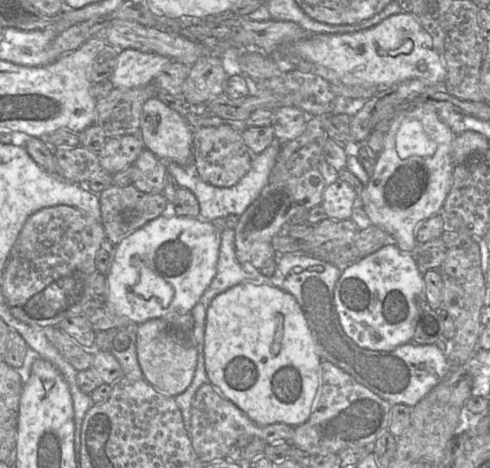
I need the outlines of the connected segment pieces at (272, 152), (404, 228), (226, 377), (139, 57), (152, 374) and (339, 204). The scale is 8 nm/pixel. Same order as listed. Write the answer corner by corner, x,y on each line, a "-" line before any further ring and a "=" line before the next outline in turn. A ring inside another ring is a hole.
274,139
270,146
254,156
249,171
235,185
230,187
217,187
203,181
194,161
186,165
167,162
167,170
175,177
180,187
188,188
196,196
200,204
200,218
212,221
228,215
241,216
269,182
271,171
276,164
282,144
282,142
=
421,104
395,116
385,134
385,145
377,157
374,171
362,191
363,216
373,225
382,228
402,252
412,252
417,242
415,228
425,219
439,214
450,191
454,164
451,158
455,134
440,119
429,104
=
241,283
215,296
207,310
204,357
208,382
210,382
221,395
242,410
256,425
266,426
274,423
284,423
295,428
306,422
310,417
312,404
321,378
321,359
315,351
315,344
304,313
296,298
291,293
269,284
255,285
251,283
=
123,49
117,58
117,65
109,78
113,88
138,88
152,83
157,75
172,60
155,53
135,49
=
154,318
137,327
137,357
144,379
165,396
176,397
190,385
197,365
198,352
193,344
192,332
183,333
172,328
167,318
=
333,177
323,191
321,205
328,218
344,220
352,217
355,199
354,188
338,177

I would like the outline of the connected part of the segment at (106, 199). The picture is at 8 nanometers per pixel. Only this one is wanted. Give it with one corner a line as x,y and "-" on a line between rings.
133,184
128,186
112,185
99,195
101,222
106,239
117,245
130,233
157,218
167,208
168,202
161,194
149,194
139,191

